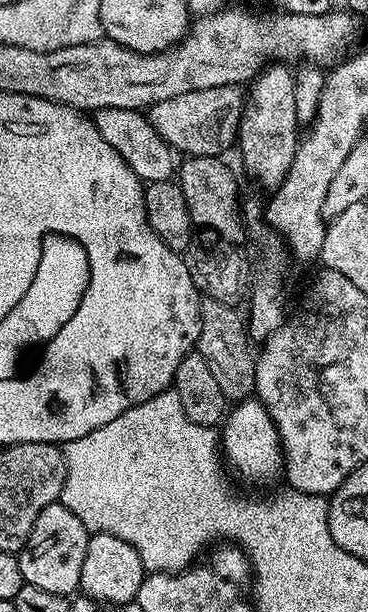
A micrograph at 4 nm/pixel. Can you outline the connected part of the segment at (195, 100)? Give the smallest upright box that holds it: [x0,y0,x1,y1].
[145,85,244,157]

